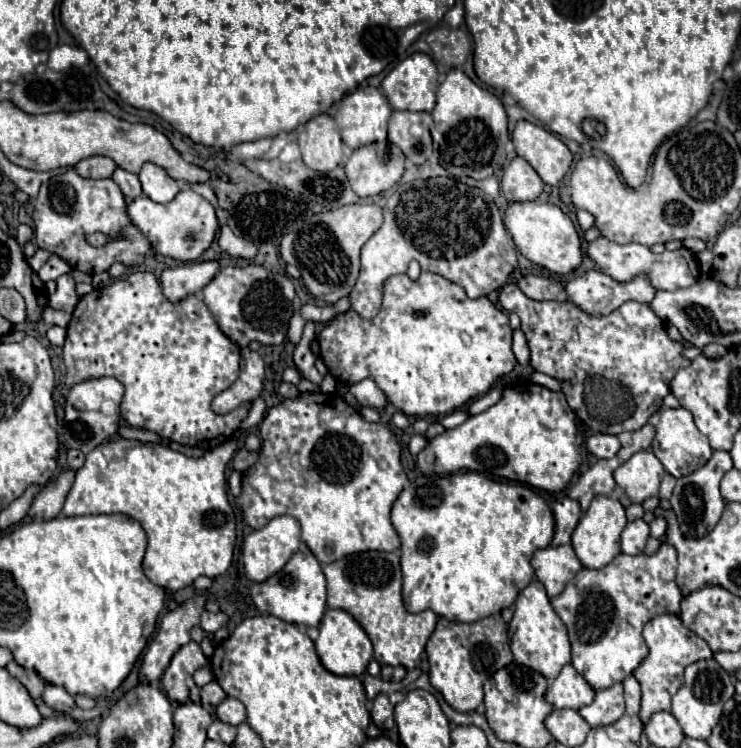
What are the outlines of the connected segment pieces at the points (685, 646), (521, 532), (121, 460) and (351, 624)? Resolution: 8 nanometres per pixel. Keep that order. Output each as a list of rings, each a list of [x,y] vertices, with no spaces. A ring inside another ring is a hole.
[[[662,614],[662,616],[652,618],[644,626],[642,636],[644,636],[650,652],[642,660],[642,664],[634,670],[634,676],[642,686],[640,720],[646,724],[654,712],[670,712],[672,696],[684,684],[684,668],[694,664],[700,658],[710,658],[712,650],[700,636],[690,632],[676,614]]]
[[[456,472],[456,474],[448,474],[448,476],[420,476],[414,482],[410,482],[400,496],[396,498],[394,506],[392,506],[392,524],[402,540],[402,548],[400,548],[400,566],[402,566],[402,576],[404,576],[404,586],[402,586],[402,598],[404,598],[404,608],[408,612],[422,612],[422,610],[432,610],[438,616],[444,616],[452,622],[474,622],[474,620],[482,620],[490,614],[498,614],[504,608],[512,606],[516,602],[516,596],[520,594],[522,588],[526,588],[526,584],[530,584],[534,570],[530,566],[530,558],[536,550],[542,550],[550,544],[552,536],[554,536],[554,516],[552,510],[548,508],[548,504],[544,502],[542,496],[538,496],[532,488],[522,486],[522,484],[514,484],[514,482],[494,482],[478,472]]]
[[[236,432],[236,438],[206,452],[202,458],[188,458],[160,444],[142,444],[138,440],[114,438],[92,450],[84,460],[84,466],[76,470],[76,480],[66,496],[62,512],[66,516],[120,512],[138,520],[148,534],[148,548],[142,560],[144,574],[150,582],[166,590],[178,592],[190,586],[198,576],[220,576],[232,562],[236,542],[236,512],[228,502],[224,488],[224,468],[238,448],[238,438],[242,438],[242,432]]]
[[[328,608],[324,612],[324,618],[320,622],[320,636],[314,646],[322,666],[338,676],[360,676],[362,672],[366,672],[368,662],[372,660],[372,642],[368,634],[348,612],[336,608]]]

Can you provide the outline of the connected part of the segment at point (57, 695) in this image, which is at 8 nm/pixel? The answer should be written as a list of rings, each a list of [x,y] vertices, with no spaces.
[[[46,684],[42,700],[46,702],[46,706],[50,706],[50,708],[54,708],[58,712],[70,712],[74,708],[74,696],[68,694],[62,686]]]

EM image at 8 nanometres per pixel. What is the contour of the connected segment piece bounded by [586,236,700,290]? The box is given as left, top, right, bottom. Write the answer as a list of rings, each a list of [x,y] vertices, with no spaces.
[[[600,236],[598,240],[594,240],[594,242],[588,244],[586,254],[600,266],[602,272],[606,272],[608,276],[612,276],[614,280],[618,280],[618,282],[628,282],[628,280],[632,280],[632,278],[638,276],[638,274],[646,274],[646,276],[652,280],[654,288],[658,288],[658,290],[688,288],[688,286],[694,284],[694,282],[698,280],[698,276],[700,276],[698,260],[696,260],[696,256],[694,256],[690,250],[686,250],[686,248],[680,248],[680,250],[674,250],[674,252],[664,250],[662,254],[654,254],[648,246],[634,244],[634,242],[620,246],[620,244],[612,242],[612,240]]]

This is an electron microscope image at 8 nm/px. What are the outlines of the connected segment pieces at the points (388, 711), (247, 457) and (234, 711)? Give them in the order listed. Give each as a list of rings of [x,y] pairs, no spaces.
[[[380,694],[380,696],[372,702],[370,716],[372,716],[372,722],[374,722],[380,730],[384,730],[384,732],[388,732],[388,730],[394,726],[394,706],[390,704],[388,696]]]
[[[236,452],[236,456],[234,456],[234,470],[238,470],[238,472],[244,472],[244,470],[248,470],[252,464],[254,464],[254,460],[258,458],[258,452]]]
[[[224,698],[218,706],[216,706],[216,716],[222,720],[222,722],[228,722],[228,724],[242,724],[246,720],[246,708],[240,700],[234,700],[234,698]]]

